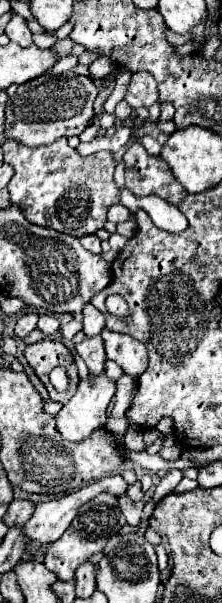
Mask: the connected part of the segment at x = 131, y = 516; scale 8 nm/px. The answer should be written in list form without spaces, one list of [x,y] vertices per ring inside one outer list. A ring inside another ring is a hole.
[[[118,496],[118,504],[120,504],[120,510],[122,510],[126,522],[128,522],[130,526],[138,526],[140,516],[142,516],[142,508],[144,508],[146,502],[142,502],[142,500],[134,502],[134,500],[130,500],[128,496]]]

